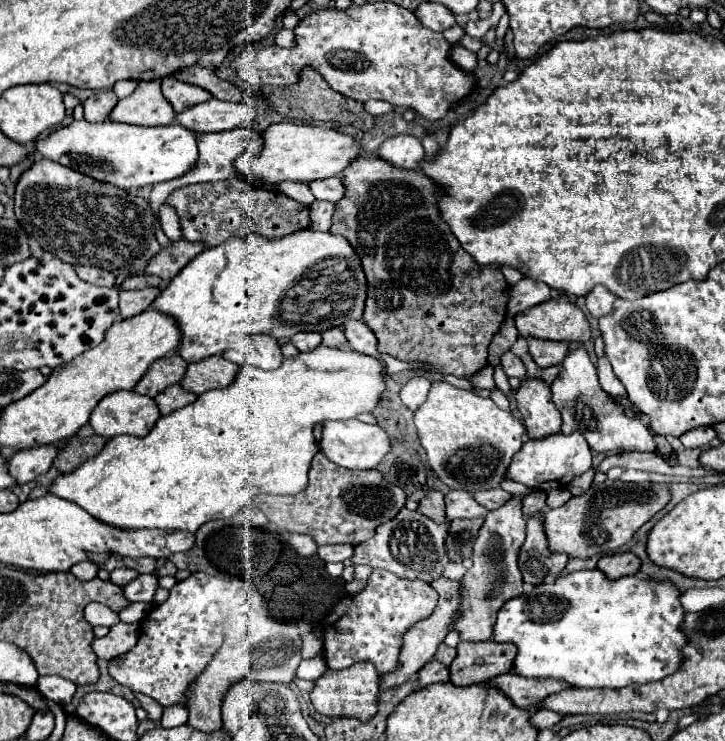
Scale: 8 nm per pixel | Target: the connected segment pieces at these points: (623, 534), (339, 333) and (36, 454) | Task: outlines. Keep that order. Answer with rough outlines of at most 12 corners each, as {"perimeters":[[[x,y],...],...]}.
{"perimeters":[[[607,479],[543,513],[549,549],[613,553],[671,501]],[[327,329],[323,345],[343,347],[347,345],[343,329]],[[57,445],[17,451],[9,475],[17,483],[33,481],[51,467]]]}

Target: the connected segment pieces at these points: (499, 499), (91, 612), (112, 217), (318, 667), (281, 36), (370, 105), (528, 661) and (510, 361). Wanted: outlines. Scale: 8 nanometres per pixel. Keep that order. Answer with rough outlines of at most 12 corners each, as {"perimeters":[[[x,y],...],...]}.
{"perimeters":[[[501,487],[473,495],[485,509],[499,509],[511,495]],[[101,603],[85,607],[85,619],[95,625],[113,627],[119,615]],[[49,159],[15,217],[71,265],[143,275],[161,251],[147,199]],[[323,655],[303,659],[297,677],[315,681],[327,671]],[[281,29],[275,37],[279,47],[295,45],[295,33]],[[371,99],[365,103],[365,111],[371,115],[383,115],[393,111],[387,101]],[[599,569],[499,609],[513,671],[583,689],[681,667],[675,585]],[[511,351],[501,357],[507,377],[527,375],[525,365]]]}

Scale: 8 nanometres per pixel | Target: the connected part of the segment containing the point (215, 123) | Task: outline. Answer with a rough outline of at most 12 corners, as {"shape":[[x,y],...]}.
{"shape":[[211,99],[179,113],[197,133],[235,129],[253,117],[245,103]]}

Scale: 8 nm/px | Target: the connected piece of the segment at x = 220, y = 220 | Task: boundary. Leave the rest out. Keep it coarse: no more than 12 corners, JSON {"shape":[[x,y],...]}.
{"shape":[[241,177],[175,189],[187,241],[285,237],[309,209]]}

